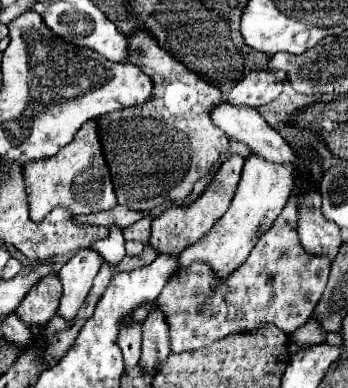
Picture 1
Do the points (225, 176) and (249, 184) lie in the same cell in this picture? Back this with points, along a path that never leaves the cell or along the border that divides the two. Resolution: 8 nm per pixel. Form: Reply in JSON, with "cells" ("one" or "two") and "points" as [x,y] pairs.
{"cells":"two","points":[[212,229],[216,221],[224,215],[230,206],[232,197],[236,192],[236,187],[240,182],[245,159]]}

